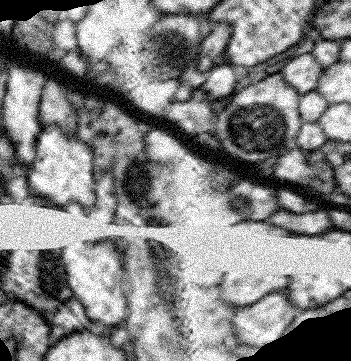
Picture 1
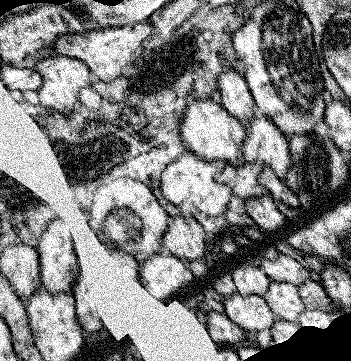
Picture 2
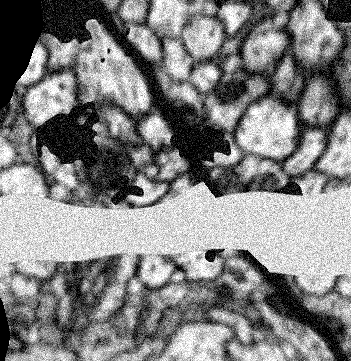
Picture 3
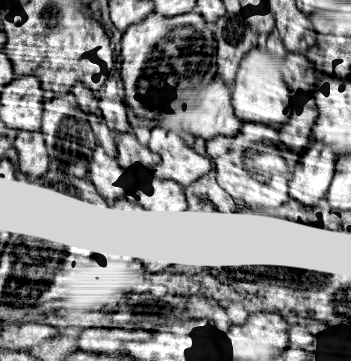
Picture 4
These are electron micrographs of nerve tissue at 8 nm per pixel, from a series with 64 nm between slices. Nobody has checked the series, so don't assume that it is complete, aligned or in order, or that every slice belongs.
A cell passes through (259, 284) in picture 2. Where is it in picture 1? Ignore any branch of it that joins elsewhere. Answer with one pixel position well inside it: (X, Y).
(312, 104)

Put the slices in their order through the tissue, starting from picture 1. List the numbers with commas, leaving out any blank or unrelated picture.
1, 3, 4, 2

